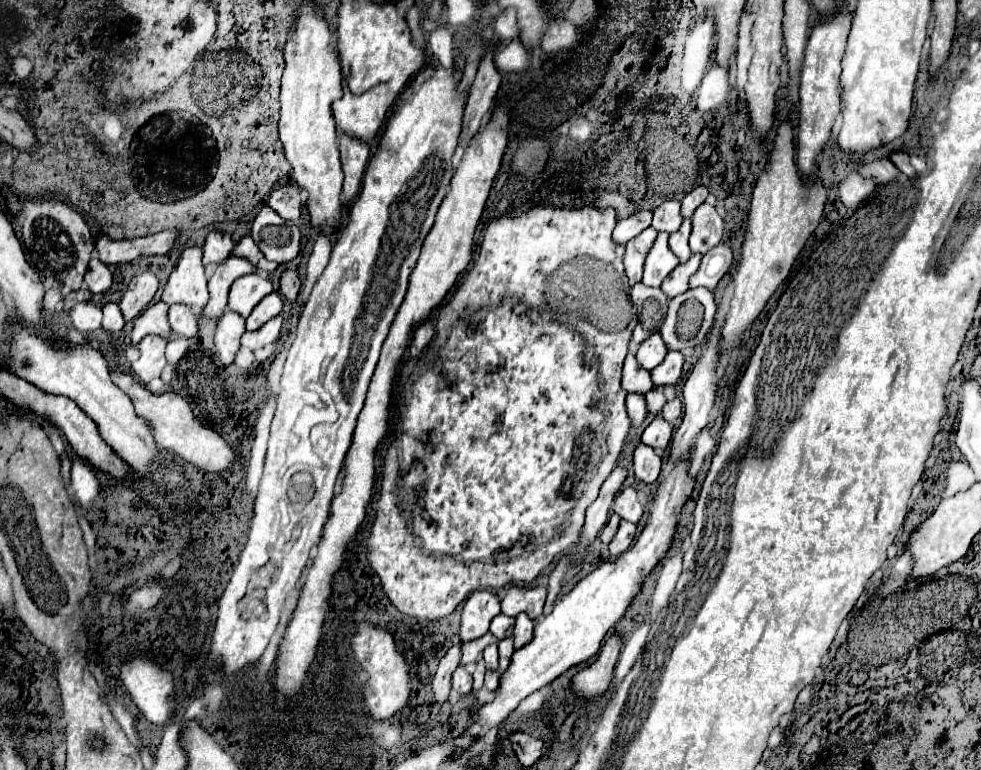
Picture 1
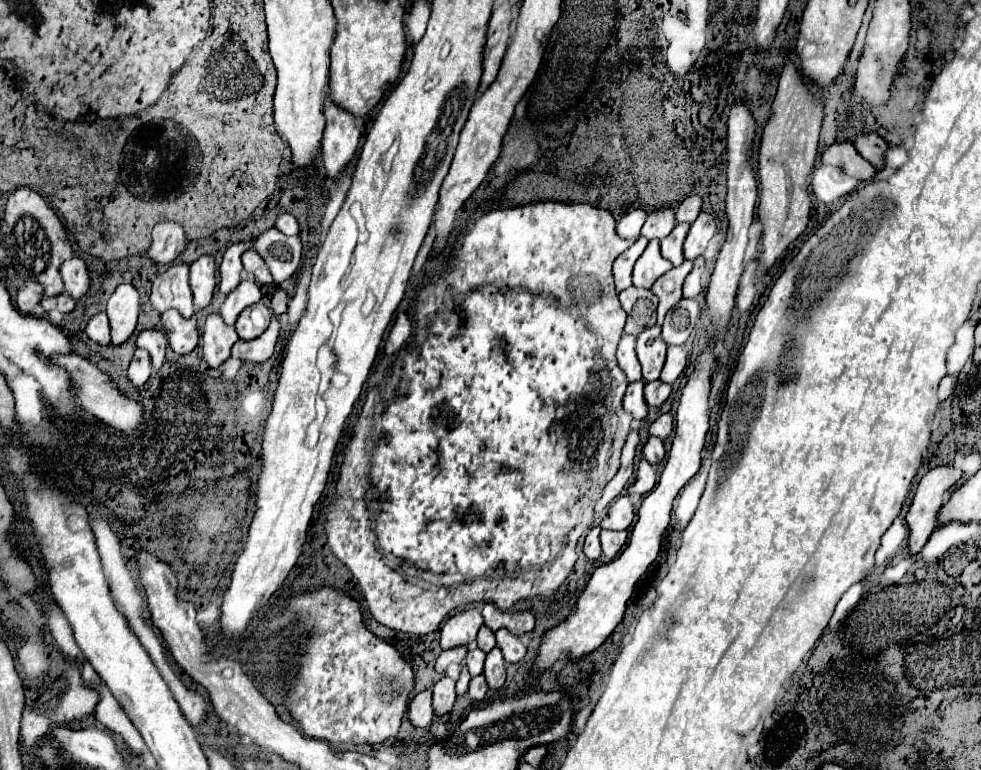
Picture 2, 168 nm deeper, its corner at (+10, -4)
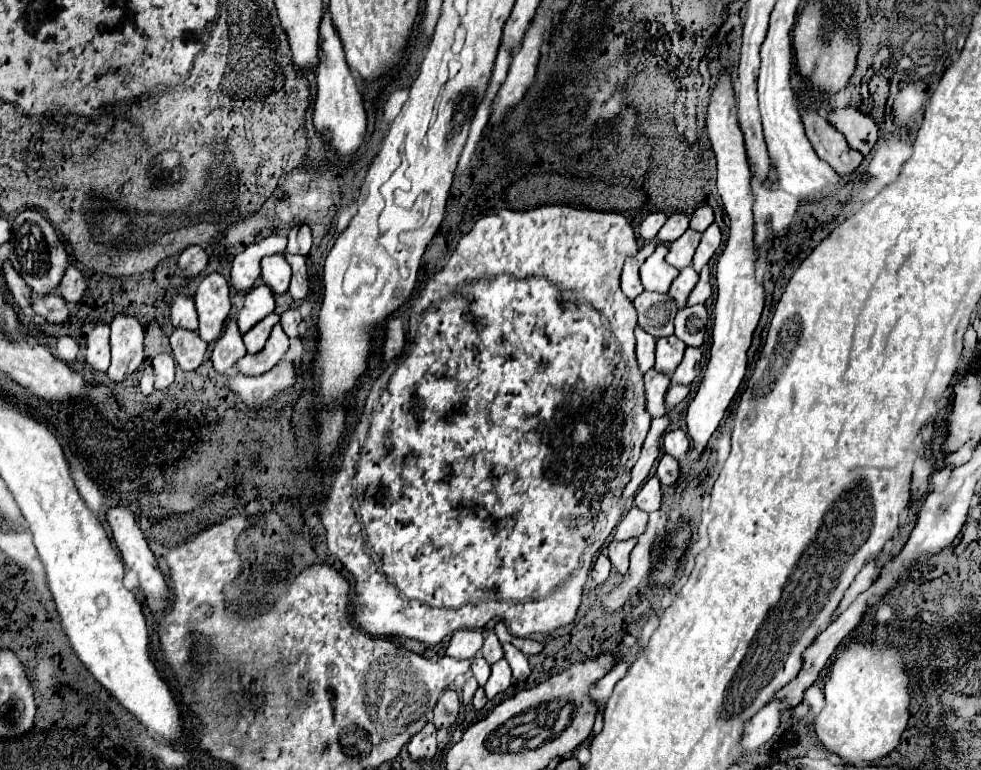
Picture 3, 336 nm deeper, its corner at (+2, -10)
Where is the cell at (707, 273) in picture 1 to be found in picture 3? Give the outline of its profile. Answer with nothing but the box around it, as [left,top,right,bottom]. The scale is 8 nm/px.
[688,265,712,305]

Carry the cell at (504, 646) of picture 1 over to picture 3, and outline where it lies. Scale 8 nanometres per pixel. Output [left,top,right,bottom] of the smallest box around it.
[484,659,512,699]

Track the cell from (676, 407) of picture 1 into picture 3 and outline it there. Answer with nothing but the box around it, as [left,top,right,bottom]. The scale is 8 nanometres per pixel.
[664,429,690,459]

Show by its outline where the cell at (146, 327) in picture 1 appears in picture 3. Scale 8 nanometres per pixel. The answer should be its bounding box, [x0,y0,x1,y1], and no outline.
[152,353,176,389]

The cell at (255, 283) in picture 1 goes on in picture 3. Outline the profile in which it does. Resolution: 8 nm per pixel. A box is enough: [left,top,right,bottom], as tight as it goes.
[238,285,274,335]

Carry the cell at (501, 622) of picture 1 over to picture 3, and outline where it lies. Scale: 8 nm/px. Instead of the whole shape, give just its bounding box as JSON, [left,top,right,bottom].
[482,633,504,665]

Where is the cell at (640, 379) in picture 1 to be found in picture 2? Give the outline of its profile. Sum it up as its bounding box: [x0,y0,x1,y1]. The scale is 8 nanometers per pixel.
[616,333,642,383]

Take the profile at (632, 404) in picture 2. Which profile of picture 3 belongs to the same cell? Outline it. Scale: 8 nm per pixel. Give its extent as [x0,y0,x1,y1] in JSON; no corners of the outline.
[644,369,670,417]

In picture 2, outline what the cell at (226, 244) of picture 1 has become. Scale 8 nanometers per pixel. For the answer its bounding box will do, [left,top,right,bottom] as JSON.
[190,255,216,309]

